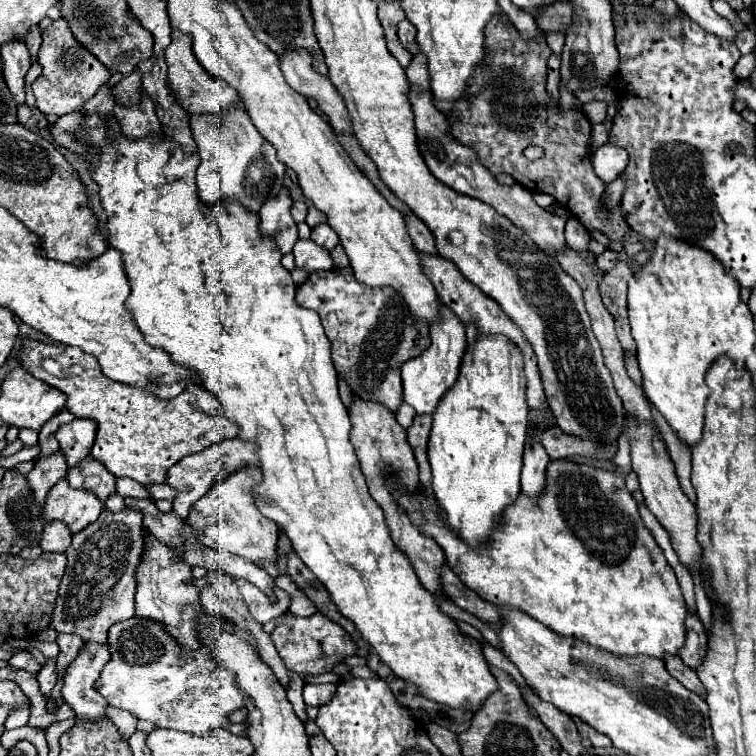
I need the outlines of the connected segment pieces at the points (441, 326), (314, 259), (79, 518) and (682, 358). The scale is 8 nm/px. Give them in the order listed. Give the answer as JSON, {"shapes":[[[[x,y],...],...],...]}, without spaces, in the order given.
{"shapes":[[[[443,305],[441,311],[445,311],[445,323],[437,323],[437,327],[429,329],[429,337],[431,337],[429,349],[401,367],[403,401],[409,403],[417,415],[431,415],[439,405],[439,401],[443,399],[443,395],[455,385],[459,377],[459,365],[467,347],[465,325],[457,319],[457,315],[453,315],[453,311],[449,311],[449,307]]],[[[299,239],[293,247],[293,255],[295,255],[295,265],[299,269],[307,269],[309,273],[333,267],[329,251],[325,251],[323,247],[317,247],[317,243],[313,243],[311,239],[307,241]]],[[[61,479],[49,489],[43,515],[47,521],[63,521],[73,533],[77,533],[93,523],[101,511],[103,505],[95,493],[73,489],[67,479]]],[[[657,239],[651,261],[641,267],[633,279],[629,279],[629,321],[631,335],[637,343],[637,361],[643,375],[643,391],[649,403],[665,417],[677,439],[693,447],[701,441],[705,421],[705,399],[709,387],[705,375],[719,357],[735,361],[739,371],[745,369],[745,359],[755,353],[753,315],[739,297],[735,279],[729,279],[721,265],[709,251],[697,251],[697,247],[685,247],[685,243],[673,243],[673,239]]]]}

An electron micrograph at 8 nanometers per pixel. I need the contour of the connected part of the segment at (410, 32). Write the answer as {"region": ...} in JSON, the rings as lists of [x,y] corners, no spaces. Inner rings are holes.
{"region":[[[403,19],[397,25],[397,35],[399,35],[399,41],[405,45],[405,49],[415,55],[417,53],[417,43],[415,43],[415,27],[413,27],[413,23]]]}

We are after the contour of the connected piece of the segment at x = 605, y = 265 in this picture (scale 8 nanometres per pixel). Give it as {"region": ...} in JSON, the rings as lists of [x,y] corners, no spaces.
{"region":[[[607,249],[605,253],[601,253],[601,255],[597,255],[597,265],[601,267],[601,269],[605,269],[605,271],[609,271],[609,269],[613,269],[615,265],[617,265],[617,259],[619,259],[621,255],[619,253],[615,253],[615,251],[611,251],[611,249]]]}

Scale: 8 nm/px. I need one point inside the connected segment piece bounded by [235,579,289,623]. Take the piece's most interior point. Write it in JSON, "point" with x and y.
{"point":[260,605]}

